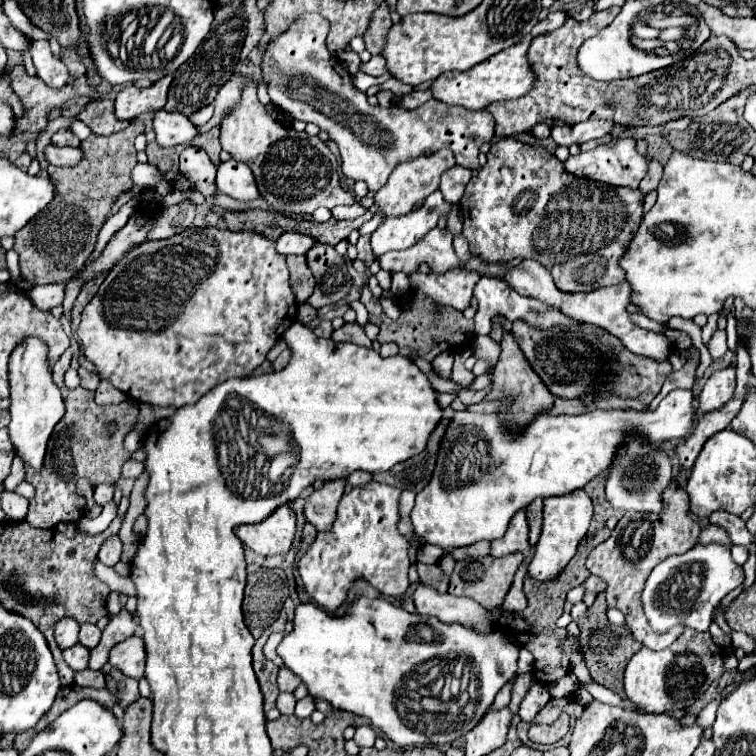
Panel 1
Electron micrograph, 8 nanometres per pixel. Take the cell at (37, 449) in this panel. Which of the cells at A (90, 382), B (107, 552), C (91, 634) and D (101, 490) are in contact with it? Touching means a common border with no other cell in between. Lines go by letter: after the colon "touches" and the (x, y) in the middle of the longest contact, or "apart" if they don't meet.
A: apart
B: apart
C: apart
D: apart

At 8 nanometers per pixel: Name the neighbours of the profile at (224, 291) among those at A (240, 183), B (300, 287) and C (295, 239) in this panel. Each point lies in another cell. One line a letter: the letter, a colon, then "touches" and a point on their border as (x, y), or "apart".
A: apart
B: touches (289, 281)
C: touches (277, 250)

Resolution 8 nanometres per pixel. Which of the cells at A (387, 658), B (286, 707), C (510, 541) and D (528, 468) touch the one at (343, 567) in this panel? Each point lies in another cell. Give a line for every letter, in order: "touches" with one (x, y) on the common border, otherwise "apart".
A: touches (324, 607)
B: apart
C: apart
D: touches (418, 536)

